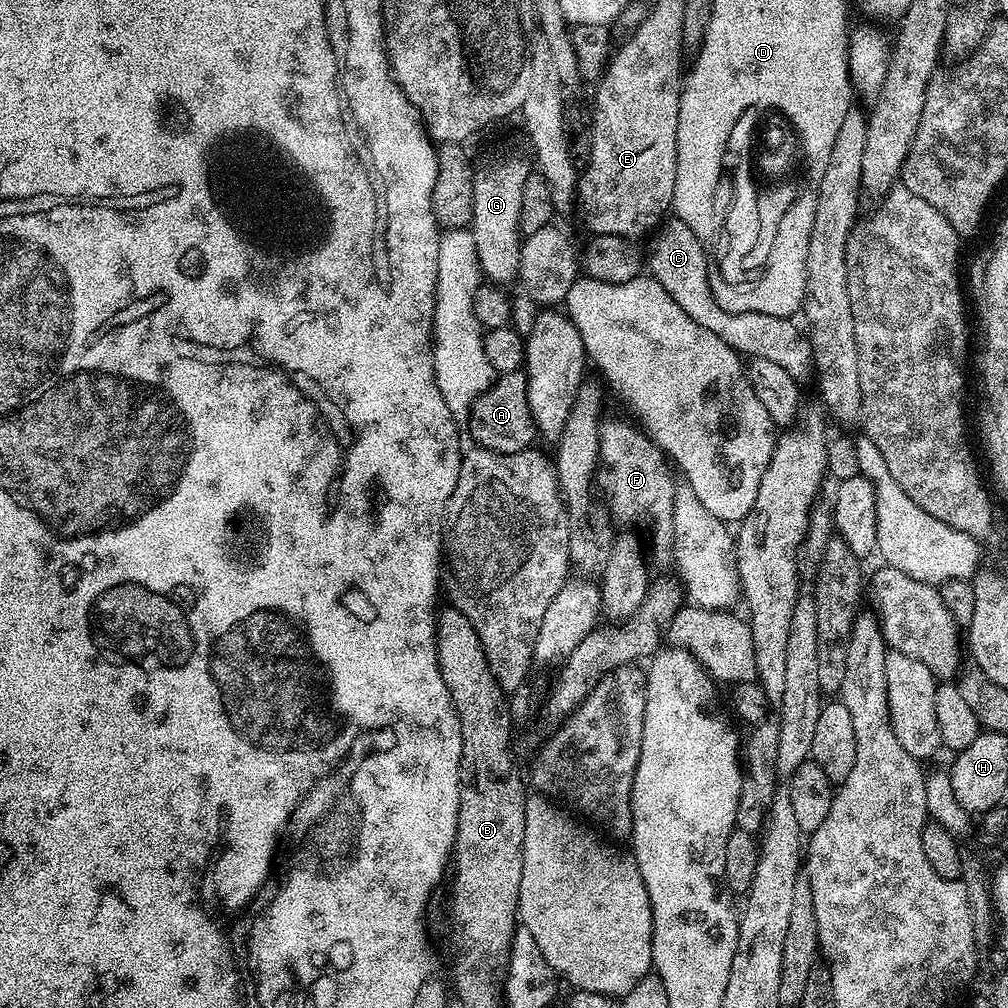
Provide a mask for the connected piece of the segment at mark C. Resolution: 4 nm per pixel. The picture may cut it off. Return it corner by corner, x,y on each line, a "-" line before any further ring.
675,216
667,217
655,233
656,240
650,252
649,273
666,290
674,302
682,307
700,326
710,330
726,342
740,355
756,359
758,357
776,362
797,382
811,377
812,344
807,335
794,324
789,317
761,314
758,311
725,313
725,310
710,290
708,274
708,256
701,240
686,222

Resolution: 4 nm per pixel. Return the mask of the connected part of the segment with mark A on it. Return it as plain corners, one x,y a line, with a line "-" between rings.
523,371
505,372
495,377
494,383
481,393
472,404
470,425
477,445
486,450
502,454
525,451
538,433
532,422
532,411
528,408
528,377

